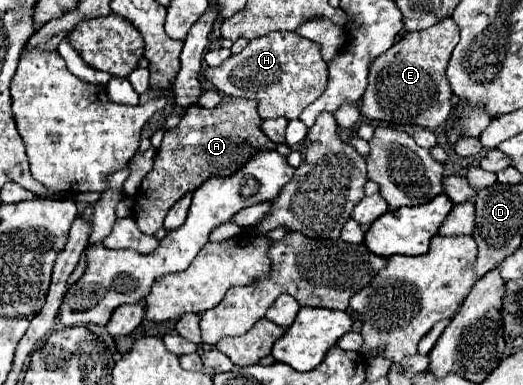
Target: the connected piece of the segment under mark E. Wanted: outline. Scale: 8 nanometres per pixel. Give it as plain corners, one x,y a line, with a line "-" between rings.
446,17
442,23
436,23
424,31
406,33
370,65
368,87
362,97
362,115
400,125
420,125
428,129
442,127
454,109
444,71
458,39
458,25
452,17

